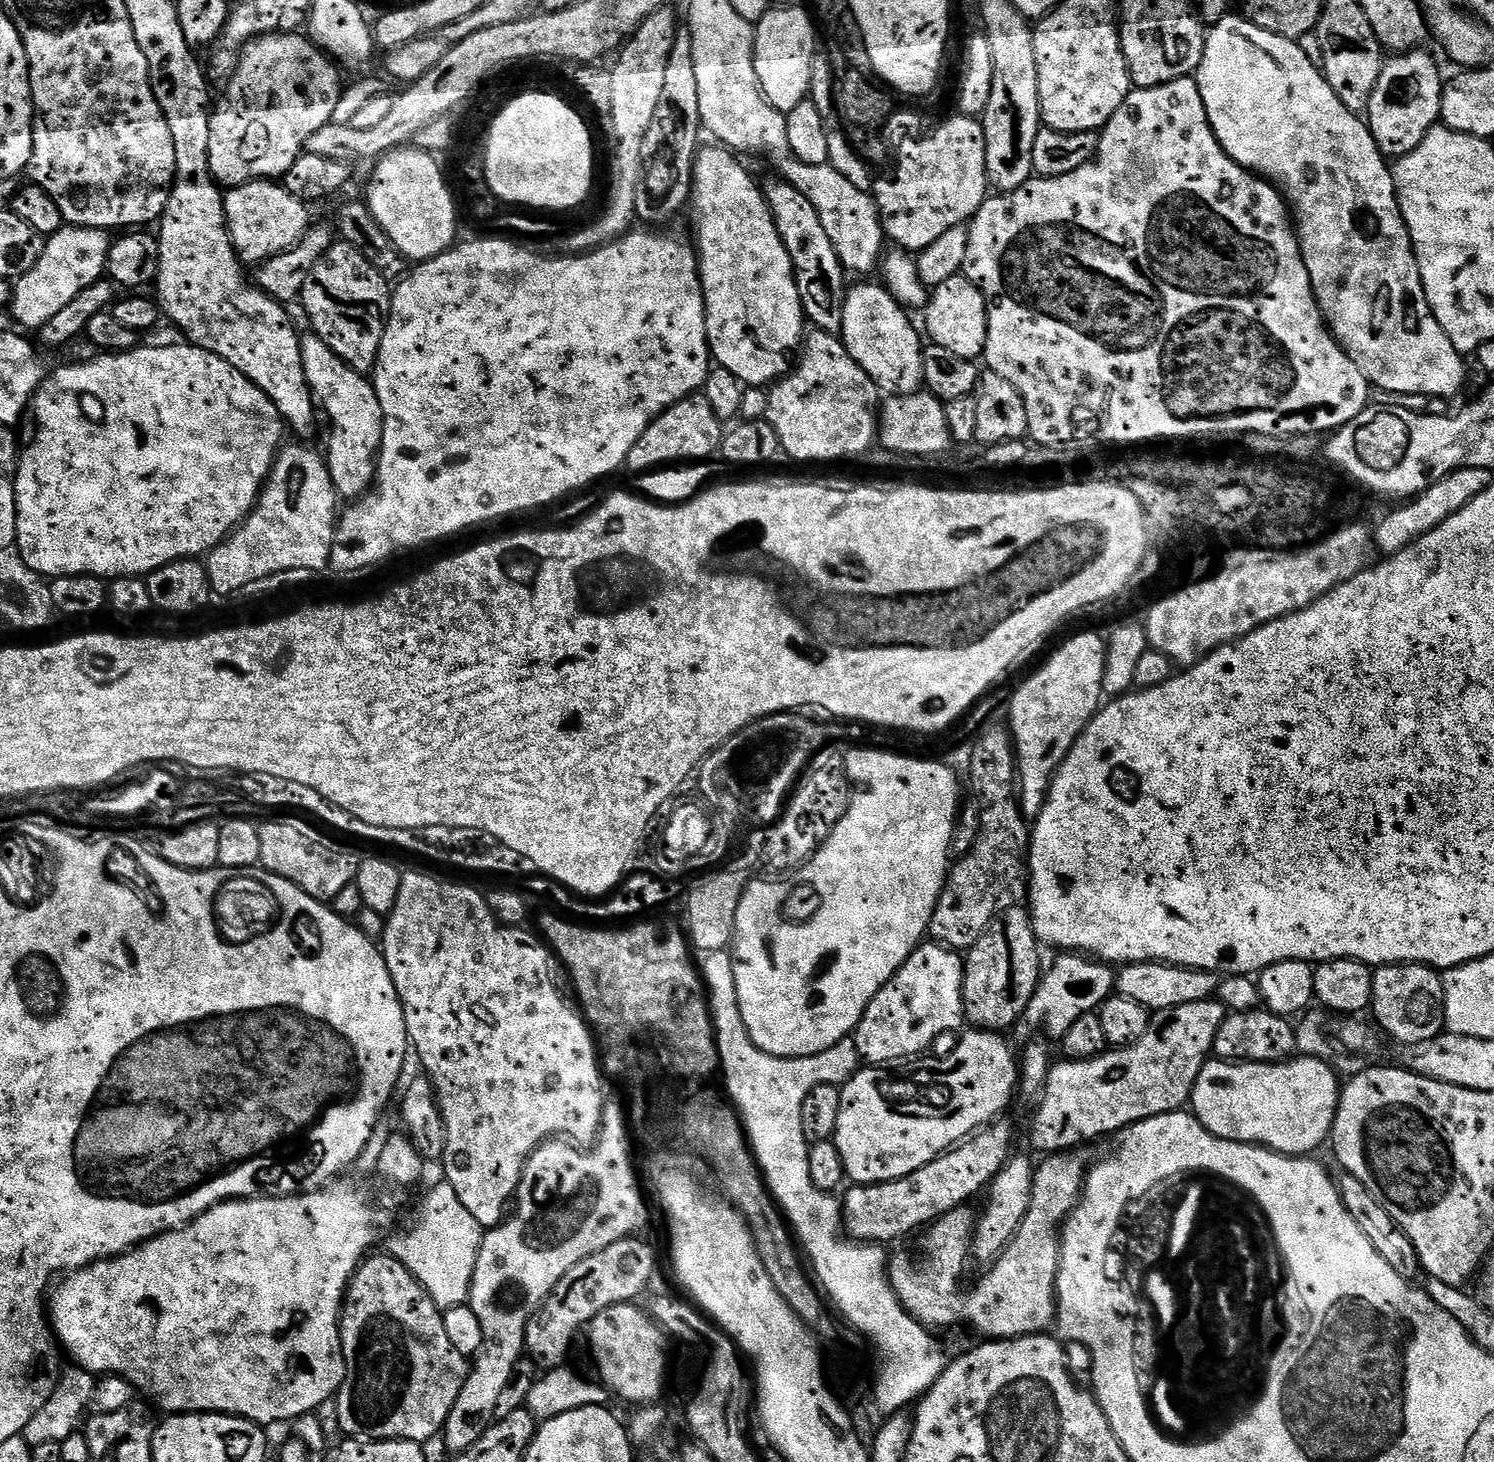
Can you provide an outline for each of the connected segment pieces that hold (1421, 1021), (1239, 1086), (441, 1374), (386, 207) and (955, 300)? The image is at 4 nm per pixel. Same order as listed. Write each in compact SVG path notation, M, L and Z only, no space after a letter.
M1386 964L1377 967L1372 974L1370 1016L1378 1025L1379 1031L1383 1035L1385 1032L1390 1039L1397 1040L1400 1046L1430 1042L1446 1028L1444 981L1441 973L1426 964Z
M1297 1055L1278 1064L1209 1059L1196 1079L1190 1101L1200 1125L1219 1140L1255 1144L1282 1156L1307 1157L1332 1135L1341 1077L1318 1058Z
M387 1254L376 1255L369 1255L353 1274L352 1281L348 1284L340 1314L340 1338L344 1354L344 1382L340 1385L338 1399L335 1401L336 1415L340 1418L340 1432L352 1438L425 1442L424 1440L430 1439L431 1436L439 1437L443 1433L446 1418L450 1414L450 1410L454 1410L454 1402L458 1402L458 1394L462 1394L462 1386L468 1381L470 1360L469 1357L458 1354L458 1350L454 1350L450 1338L446 1338L446 1326L444 1325L441 1309L436 1306L423 1285L414 1278L414 1274L410 1274L410 1270L406 1270L406 1266L402 1266L402 1262L398 1258Z
M404 146L388 152L375 165L372 189L366 196L373 218L392 240L397 251L412 262L433 260L453 247L457 239L458 210L451 206L453 193L444 181L445 173L437 172L428 157L429 152L415 146Z
M962 274L946 278L946 282L931 289L922 315L931 343L942 346L942 350L950 350L950 354L958 354L958 358L979 361L983 357L988 337L988 307L974 282Z

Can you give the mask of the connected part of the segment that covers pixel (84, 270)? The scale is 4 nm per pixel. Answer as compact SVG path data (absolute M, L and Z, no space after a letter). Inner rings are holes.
M65 226L53 236L47 237L42 258L38 260L34 270L15 281L12 290L10 315L21 324L19 327L38 330L46 326L46 322L50 322L54 314L62 314L62 309L70 306L72 299L78 298L82 290L101 280L108 267L109 247L109 233L102 228Z

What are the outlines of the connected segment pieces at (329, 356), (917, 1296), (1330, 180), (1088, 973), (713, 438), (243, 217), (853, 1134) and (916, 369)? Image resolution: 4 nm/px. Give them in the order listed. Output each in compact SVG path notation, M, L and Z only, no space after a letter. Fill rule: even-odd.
M305 335L300 341L302 366L306 370L306 382L310 386L317 405L328 415L332 423L332 437L328 440L326 463L330 478L336 487L337 497L352 502L365 495L376 479L376 462L382 446L384 415L378 402L375 383L367 375L355 372L322 338Z
M1076 1150L1057 1152L1045 1155L1041 1164L1039 1161L1032 1183L1030 1210L1022 1226L1016 1231L1016 1237L1008 1243L1007 1250L985 1271L989 1272L969 1292L960 1288L960 1279L964 1276L964 1263L970 1260L974 1235L974 1212L972 1216L971 1207L956 1208L927 1229L929 1232L924 1240L924 1257L921 1260L915 1260L904 1252L893 1255L888 1261L888 1278L892 1281L892 1289L898 1294L904 1309L929 1329L969 1324L984 1335L981 1337L992 1340L1015 1340L1018 1336L1035 1336L1051 1329L1056 1318L1056 1279L1060 1269L1062 1225L1071 1216L1072 1209L1079 1204L1086 1179L1086 1167L1084 1168L1084 1160L1080 1154Z
M1229 14L1221 18L1218 23L1211 25L1204 37L1202 62L1194 73L1194 79L1200 88L1212 132L1234 163L1240 164L1257 177L1267 180L1269 184L1282 190L1287 207L1294 217L1296 239L1300 242L1300 256L1306 262L1312 293L1316 295L1316 305L1320 308L1320 315L1335 336L1337 344L1356 363L1358 370L1362 370L1369 385L1376 387L1377 384L1382 391L1397 392L1400 396L1456 396L1464 388L1465 357L1454 346L1454 342L1446 338L1446 330L1438 326L1438 318L1434 318L1430 310L1422 274L1418 270L1418 262L1412 249L1412 239L1396 201L1396 187L1389 161L1378 150L1367 123L1357 113L1342 106L1338 94L1330 90L1323 71L1317 67L1314 60L1312 65L1311 58L1300 47L1297 41L1287 40L1278 34L1270 34L1270 30L1262 30L1262 26L1254 26L1240 14L1236 16Z
M1060 954L1040 977L1040 984L1030 998L1030 1006L1022 1020L1032 1028L1044 1027L1055 1038L1063 1038L1066 1030L1082 1018L1082 1014L1096 1012L1100 1005L1113 995L1117 973L1109 965L1084 954Z
M693 394L670 406L648 427L646 434L634 442L628 455L627 471L647 474L681 462L707 461L721 451L725 433L721 420L714 414L714 410L710 410L710 402L706 402L703 394Z
M267 179L253 180L250 184L239 184L237 188L227 189L224 192L224 209L228 233L241 261L248 266L259 266L265 260L295 248L310 227L308 212L304 208L307 208L305 201L294 198L279 183L269 182Z
M996 1030L965 1031L945 1060L921 1070L922 1079L936 1084L924 1080L895 1084L884 1080L889 1072L884 1066L857 1070L840 1088L842 1106L834 1137L845 1177L856 1186L906 1178L906 1174L922 1170L934 1158L1003 1117L1012 1104L1021 1068L1018 1052L1016 1056L1004 1036Z
M853 283L849 287L848 296L844 299L844 314L839 335L843 339L850 358L854 358L854 362L858 362L858 366L862 366L862 370L866 370L866 374L870 374L870 378L876 383L877 388L885 393L898 396L921 391L924 383L924 375L922 374L924 349L922 341L915 332L915 328L909 320L909 313L905 308L888 293L887 288L879 283L876 284Z

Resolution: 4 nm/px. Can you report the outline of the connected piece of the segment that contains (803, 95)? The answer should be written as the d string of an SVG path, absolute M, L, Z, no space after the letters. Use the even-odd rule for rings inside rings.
M769 7L768 13L757 22L753 46L753 66L757 80L770 106L787 114L808 99L810 65L818 55L816 48L817 25L800 8Z

